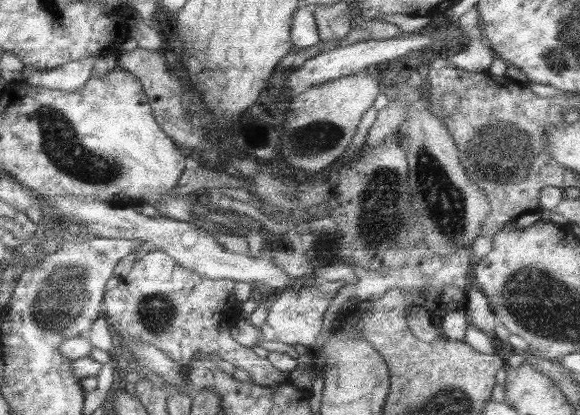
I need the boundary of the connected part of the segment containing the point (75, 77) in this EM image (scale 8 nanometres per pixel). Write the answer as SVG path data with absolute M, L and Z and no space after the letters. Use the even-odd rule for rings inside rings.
M96 56L85 57L78 61L70 61L56 68L48 70L36 70L30 66L23 66L21 78L29 87L48 88L64 92L72 92L81 88L81 86L90 78L90 71Z

